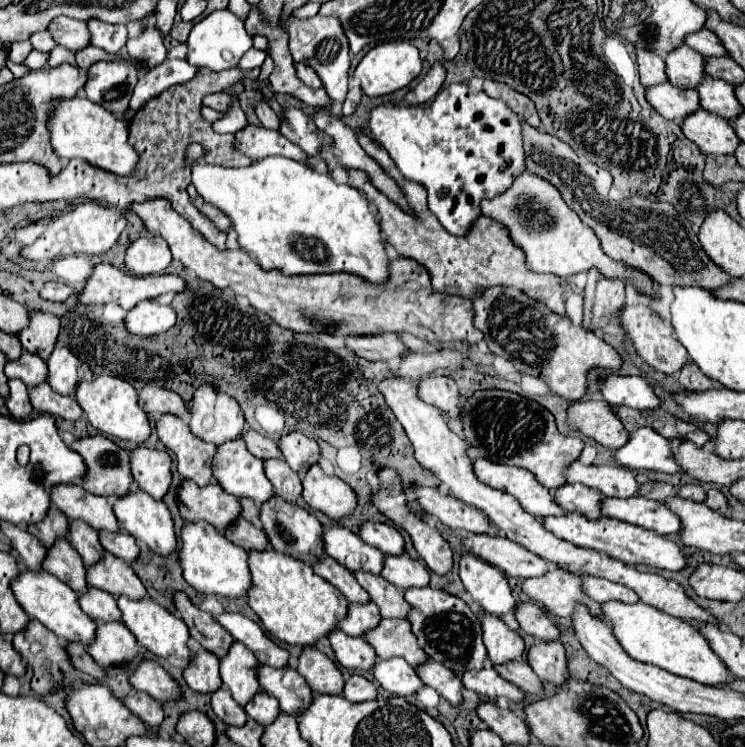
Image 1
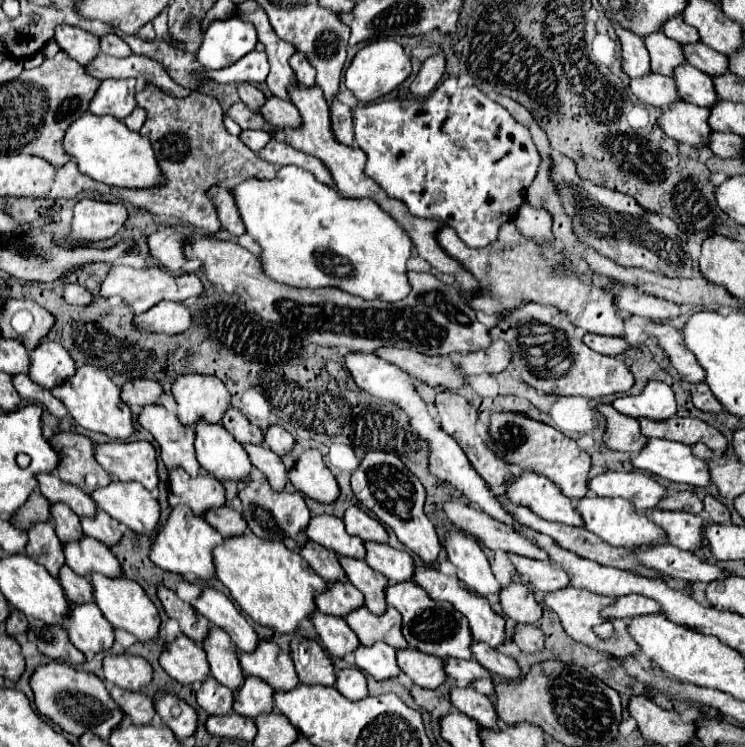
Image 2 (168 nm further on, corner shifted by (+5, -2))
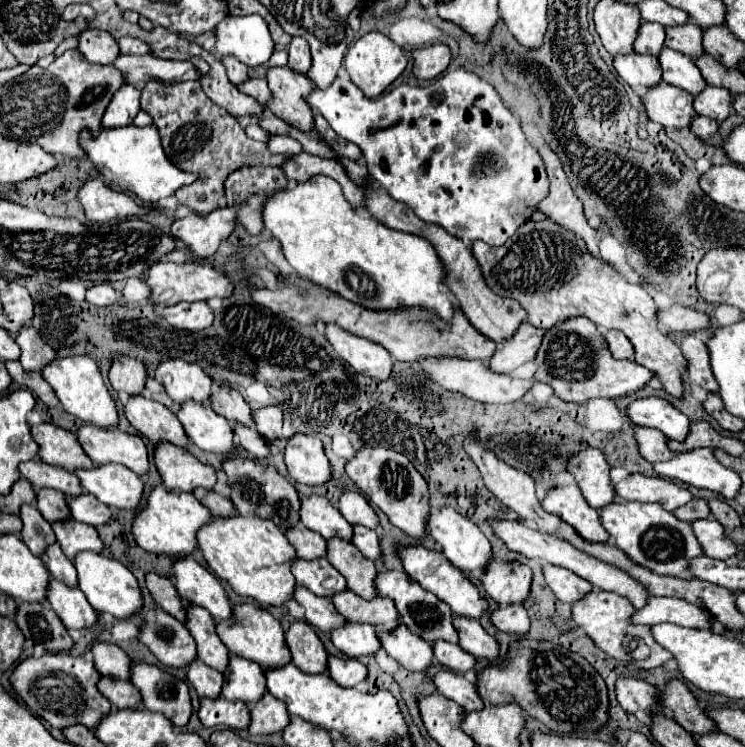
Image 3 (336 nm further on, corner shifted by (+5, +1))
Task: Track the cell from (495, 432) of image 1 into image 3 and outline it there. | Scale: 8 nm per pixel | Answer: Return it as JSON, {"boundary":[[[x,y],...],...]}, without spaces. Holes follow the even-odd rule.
{"boundary":[[[589,447],[585,451],[569,455],[565,467],[575,477],[585,501],[593,509],[599,509],[603,503],[611,503],[611,499],[615,499],[615,493],[611,491],[609,465],[599,449]]]}

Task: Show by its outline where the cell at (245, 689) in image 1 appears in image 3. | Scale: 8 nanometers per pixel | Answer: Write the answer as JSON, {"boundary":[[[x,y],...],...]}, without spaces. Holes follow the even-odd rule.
{"boundary":[[[193,605],[185,625],[197,643],[199,661],[203,661],[205,665],[213,667],[219,673],[225,673],[229,669],[229,651],[217,635],[215,619],[201,607]]]}

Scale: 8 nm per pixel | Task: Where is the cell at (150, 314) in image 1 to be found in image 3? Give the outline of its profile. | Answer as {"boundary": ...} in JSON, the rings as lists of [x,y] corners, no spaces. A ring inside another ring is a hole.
{"boundary":[[[193,301],[193,303],[177,303],[165,307],[165,321],[175,329],[185,331],[201,331],[203,327],[209,327],[213,319],[213,311],[207,307],[205,301]]]}

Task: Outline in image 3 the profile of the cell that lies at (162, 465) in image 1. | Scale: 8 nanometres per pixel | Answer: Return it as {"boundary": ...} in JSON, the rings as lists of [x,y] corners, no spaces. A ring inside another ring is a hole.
{"boundary":[[[85,425],[77,431],[77,441],[93,463],[119,463],[137,475],[149,471],[147,447],[139,435],[127,435],[119,429],[101,429]]]}

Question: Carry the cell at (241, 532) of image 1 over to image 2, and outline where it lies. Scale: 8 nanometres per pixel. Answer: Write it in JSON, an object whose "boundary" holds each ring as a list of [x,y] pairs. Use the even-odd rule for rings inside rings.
{"boundary":[[[219,506],[219,508],[215,508],[215,510],[207,510],[207,514],[203,514],[203,516],[205,516],[205,520],[207,520],[215,530],[219,530],[225,538],[243,534],[245,528],[247,528],[243,516],[241,516],[237,510],[229,508],[229,506]]]}

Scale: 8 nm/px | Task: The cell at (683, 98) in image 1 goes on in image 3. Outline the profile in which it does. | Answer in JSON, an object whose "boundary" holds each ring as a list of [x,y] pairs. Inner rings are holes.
{"boundary":[[[631,53],[625,57],[615,57],[613,67],[619,73],[619,77],[629,83],[633,89],[651,89],[663,81],[661,67],[657,57]]]}

